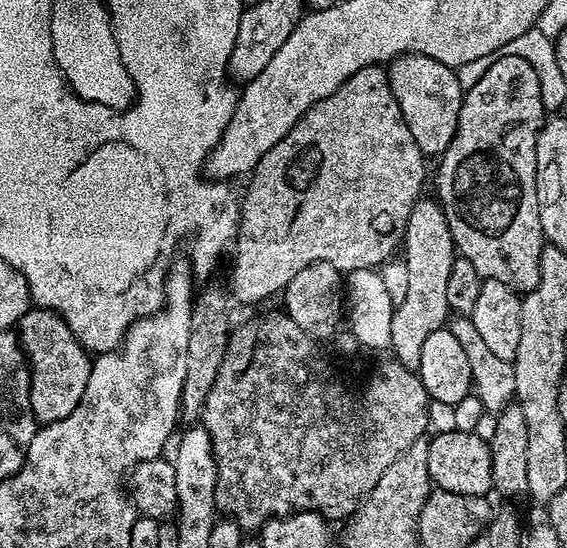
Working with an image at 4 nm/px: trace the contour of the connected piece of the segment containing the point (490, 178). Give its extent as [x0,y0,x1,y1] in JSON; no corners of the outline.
[436,52,544,296]

